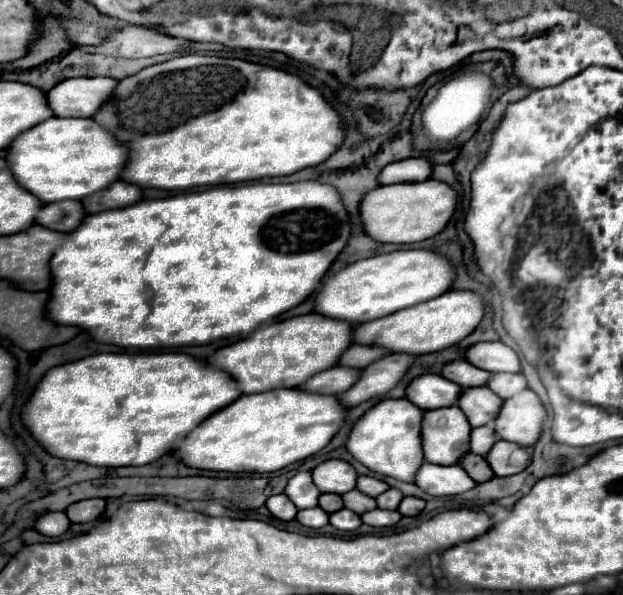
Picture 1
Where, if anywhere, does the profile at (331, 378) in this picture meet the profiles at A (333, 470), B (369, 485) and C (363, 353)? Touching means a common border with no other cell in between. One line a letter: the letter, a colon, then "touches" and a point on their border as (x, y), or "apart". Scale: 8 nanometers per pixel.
A: apart
B: apart
C: touches (348, 367)

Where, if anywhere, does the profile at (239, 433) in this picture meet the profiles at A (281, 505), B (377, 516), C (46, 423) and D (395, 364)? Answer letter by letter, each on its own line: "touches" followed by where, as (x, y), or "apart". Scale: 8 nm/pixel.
A: apart
B: apart
C: touches (206, 418)
D: touches (340, 402)

